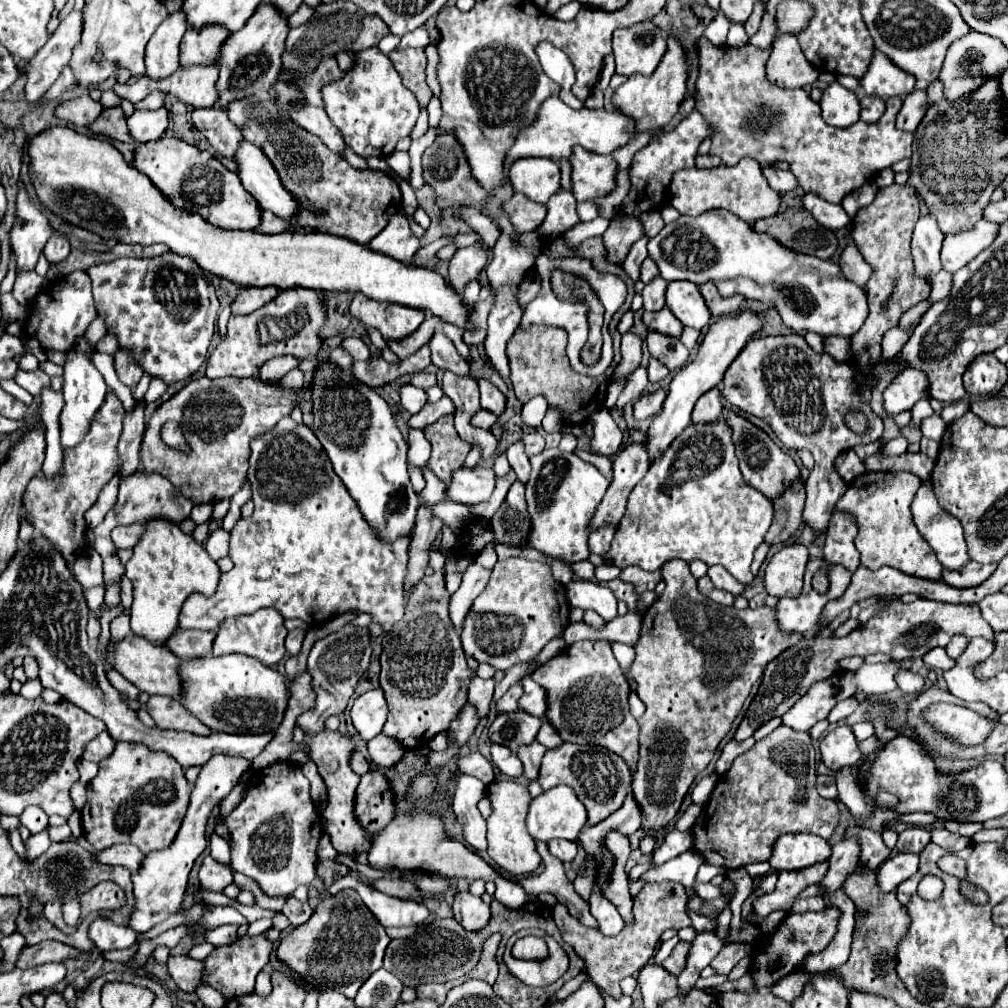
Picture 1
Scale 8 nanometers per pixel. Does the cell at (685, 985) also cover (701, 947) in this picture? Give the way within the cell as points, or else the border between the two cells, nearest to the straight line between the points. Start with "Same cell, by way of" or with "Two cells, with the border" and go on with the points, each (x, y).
Same cell, by way of (687, 975)

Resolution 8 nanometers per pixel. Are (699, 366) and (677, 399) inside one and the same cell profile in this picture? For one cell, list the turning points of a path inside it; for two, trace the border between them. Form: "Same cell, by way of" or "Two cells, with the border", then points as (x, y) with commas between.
Same cell, by way of (689, 383)

